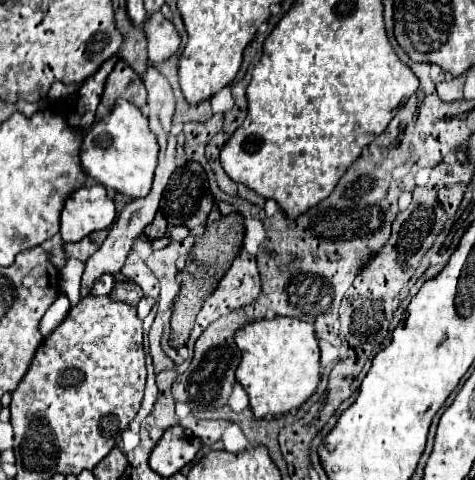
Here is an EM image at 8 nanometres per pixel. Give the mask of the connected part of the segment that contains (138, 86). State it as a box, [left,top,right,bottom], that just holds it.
[101,61,147,111]

